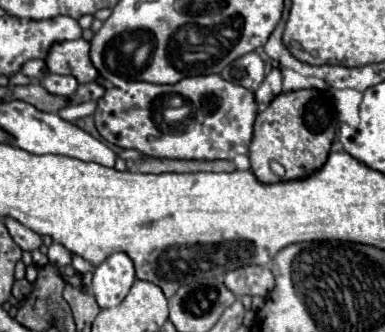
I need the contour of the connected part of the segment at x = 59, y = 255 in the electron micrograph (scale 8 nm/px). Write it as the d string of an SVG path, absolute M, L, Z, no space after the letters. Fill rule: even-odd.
M52 243L50 249L48 249L48 259L50 259L50 263L56 265L56 267L66 267L66 265L70 265L72 255L70 255L70 251L68 251L64 245Z

